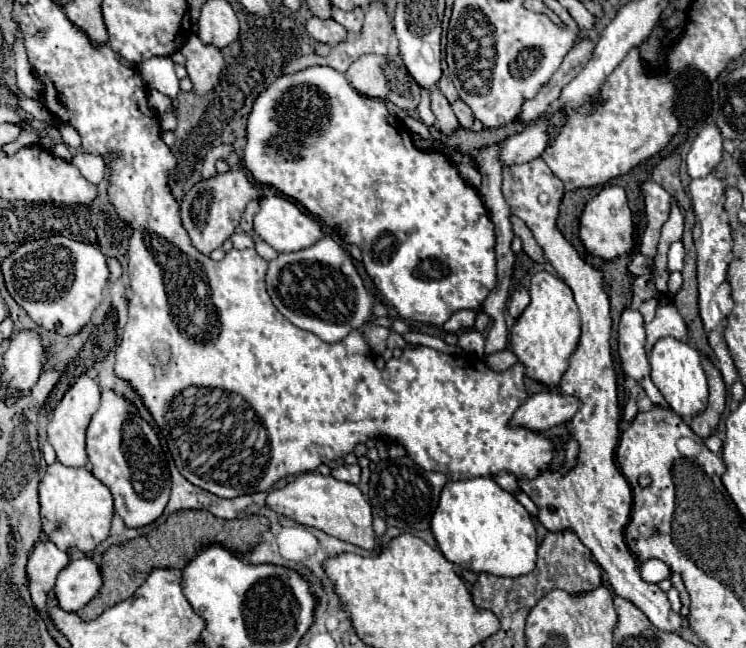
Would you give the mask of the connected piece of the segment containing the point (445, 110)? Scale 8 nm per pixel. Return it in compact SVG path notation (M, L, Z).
M435 88L435 90L431 92L431 110L433 110L435 118L437 118L437 128L439 128L439 132L443 132L445 136L449 136L449 134L453 134L453 132L457 132L457 130L461 128L457 116L453 114L449 102L447 102L445 96L439 92L439 88Z

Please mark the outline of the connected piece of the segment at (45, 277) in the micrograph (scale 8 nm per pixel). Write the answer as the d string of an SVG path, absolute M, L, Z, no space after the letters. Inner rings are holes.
M49 236L27 242L1 262L1 274L11 298L31 316L31 320L61 336L77 334L103 300L109 270L105 256L91 244L65 236Z

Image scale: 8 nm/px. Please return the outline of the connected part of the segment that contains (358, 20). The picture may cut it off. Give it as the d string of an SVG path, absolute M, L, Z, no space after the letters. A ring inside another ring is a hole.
M333 6L333 20L339 22L351 36L359 36L363 30L363 10L355 8L353 12L343 12Z

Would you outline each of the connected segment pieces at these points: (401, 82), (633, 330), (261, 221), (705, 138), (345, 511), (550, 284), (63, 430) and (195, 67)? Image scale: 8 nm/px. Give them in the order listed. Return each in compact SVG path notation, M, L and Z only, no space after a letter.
M365 54L361 58L357 58L349 70L347 70L347 78L353 84L353 88L357 92L361 92L367 98L379 98L379 100L387 100L393 102L397 108L401 110L415 110L419 104L419 94L421 88L417 88L417 82L413 80L413 76L409 76L401 56L379 56L379 54Z
M627 308L621 314L619 330L617 330L617 342L619 342L619 358L621 368L625 376L643 382L645 380L645 392L647 396L661 406L667 406L655 384L649 380L649 362L645 354L645 328L643 328L643 316L637 310Z
M269 194L261 200L261 208L253 220L253 230L277 252L295 252L301 248L309 248L309 244L315 244L323 236L319 222L311 214L305 214L295 202L289 202L289 198L277 194Z
M705 124L703 130L691 144L691 150L685 158L687 172L691 178L707 176L721 162L723 136L715 124Z
M305 472L305 474L299 474L293 482L285 484L283 488L271 490L267 494L265 506L275 510L277 514L283 514L295 520L301 526L323 530L329 536L355 544L363 550L373 550L375 546L371 506L355 484L347 484L347 482L335 480L333 476L323 476L319 472Z
M543 270L533 276L529 294L531 304L509 330L509 346L517 356L517 364L525 368L525 376L545 386L557 386L563 372L567 370L567 360L573 354L581 334L573 292L569 292L569 286L559 276Z
M81 376L63 396L63 400L57 404L51 422L47 424L47 440L53 446L57 460L65 466L73 466L73 468L81 468L87 466L87 454L85 454L85 430L87 424L91 420L91 416L97 412L99 408L99 396L101 390L95 384L95 380L91 380L89 376Z
M191 34L189 40L183 44L181 52L187 58L185 68L193 82L193 90L199 96L207 94L215 86L215 82L219 80L219 74L223 70L221 50L201 44L201 40L195 34Z

